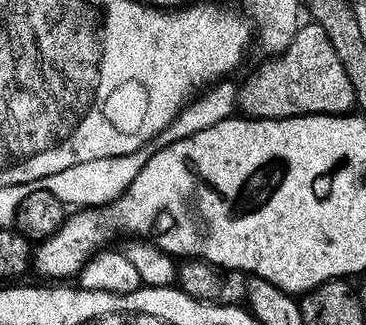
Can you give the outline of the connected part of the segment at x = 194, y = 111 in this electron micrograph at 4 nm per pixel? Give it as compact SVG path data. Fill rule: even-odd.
M223 78L218 83L208 87L201 95L192 99L180 110L179 114L160 132L151 137L147 143L129 154L121 154L119 157L97 157L95 160L75 164L65 168L63 182L59 182L59 194L67 198L67 206L71 208L99 208L101 204L112 203L127 190L129 184L140 174L141 168L145 166L156 152L167 147L177 140L183 140L187 136L195 135L205 128L211 128L221 120L232 117L238 107L238 83L234 79Z

